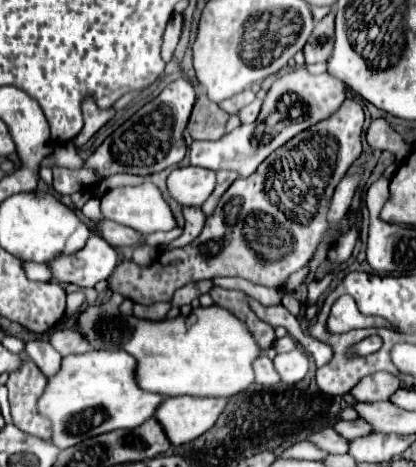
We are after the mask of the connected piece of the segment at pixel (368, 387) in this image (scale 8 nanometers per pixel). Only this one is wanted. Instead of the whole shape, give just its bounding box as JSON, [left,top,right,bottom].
[350,373,400,401]

